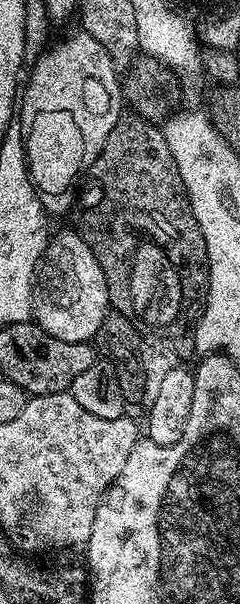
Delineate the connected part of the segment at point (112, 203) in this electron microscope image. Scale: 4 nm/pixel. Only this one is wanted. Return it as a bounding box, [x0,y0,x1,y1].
[74,113,208,341]

